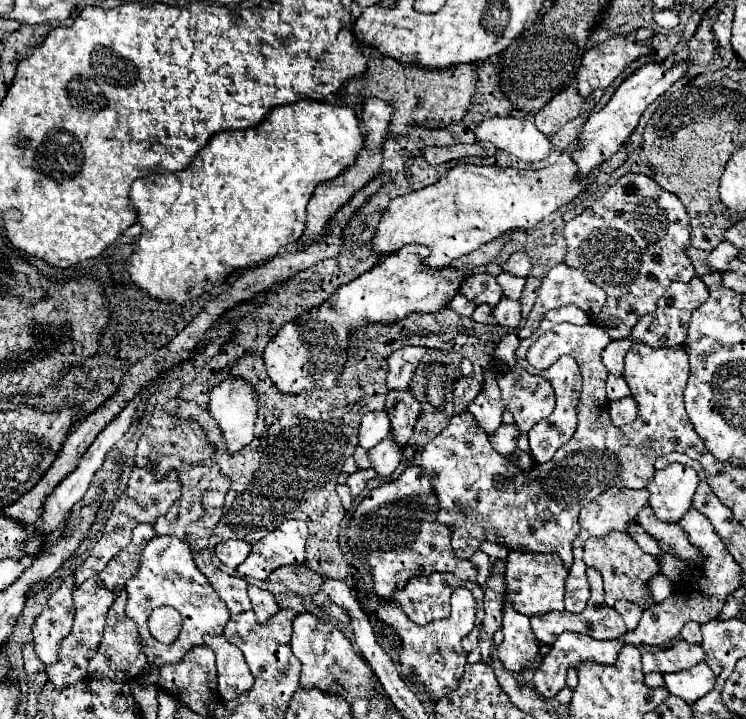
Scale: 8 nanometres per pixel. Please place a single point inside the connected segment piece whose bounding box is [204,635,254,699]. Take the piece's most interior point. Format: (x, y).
(234, 677)

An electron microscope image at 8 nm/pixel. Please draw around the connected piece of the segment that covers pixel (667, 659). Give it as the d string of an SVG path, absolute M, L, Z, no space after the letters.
M684 639L676 641L672 647L668 649L660 649L660 651L642 651L642 665L644 665L644 673L674 673L674 671L682 671L688 669L696 663L704 661L704 651L700 645L692 645L686 643Z

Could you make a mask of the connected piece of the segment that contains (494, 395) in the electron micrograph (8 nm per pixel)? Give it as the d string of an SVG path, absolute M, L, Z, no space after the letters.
M490 367L484 375L484 391L476 395L476 399L468 405L468 413L474 415L478 425L490 435L496 431L496 427L502 423L502 413L504 413L504 403L500 399L500 389L496 387L494 375L490 373Z

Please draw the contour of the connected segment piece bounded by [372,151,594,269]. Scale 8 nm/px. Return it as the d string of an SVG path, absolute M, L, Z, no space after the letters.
M564 151L554 165L538 171L460 163L434 185L396 197L382 213L372 239L372 251L378 257L386 257L408 243L418 243L430 249L424 265L430 269L442 269L454 259L478 249L482 243L488 243L506 231L536 225L552 211L578 197L592 179L594 173L578 179L576 165L572 163L568 151Z

